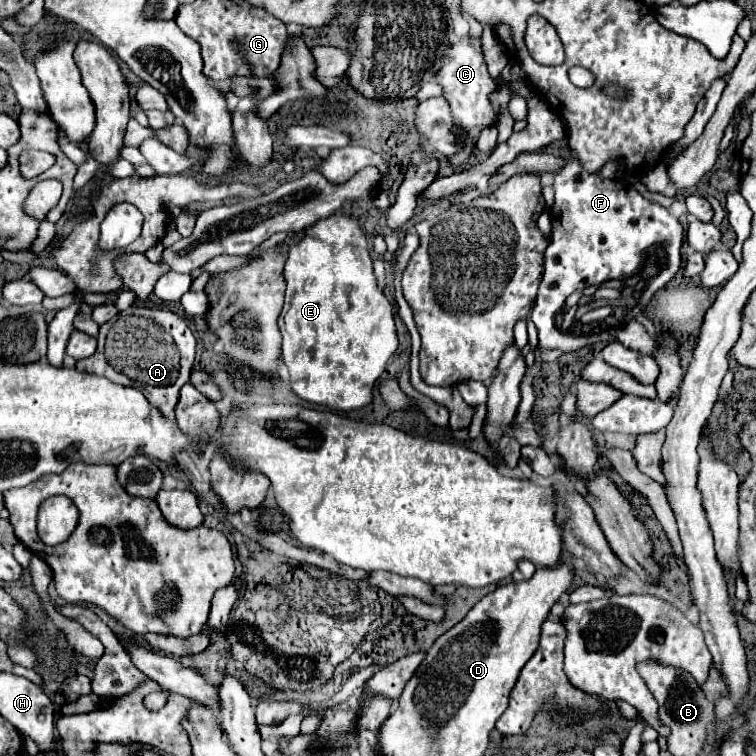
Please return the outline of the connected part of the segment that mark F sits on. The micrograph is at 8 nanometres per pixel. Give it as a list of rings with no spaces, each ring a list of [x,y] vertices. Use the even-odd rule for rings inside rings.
[[[568,158],[568,164],[554,174],[552,186],[556,194],[550,208],[554,236],[546,248],[544,278],[540,282],[538,300],[532,310],[532,322],[538,328],[538,350],[558,350],[560,354],[568,354],[590,344],[610,340],[614,328],[606,328],[606,334],[568,332],[566,324],[556,320],[566,298],[584,286],[600,286],[602,280],[622,280],[626,276],[638,274],[646,256],[654,250],[654,254],[660,256],[660,272],[646,280],[644,296],[648,304],[652,296],[682,268],[680,248],[684,244],[684,228],[678,218],[668,212],[668,208],[644,198],[634,186],[586,174],[578,158]]]

